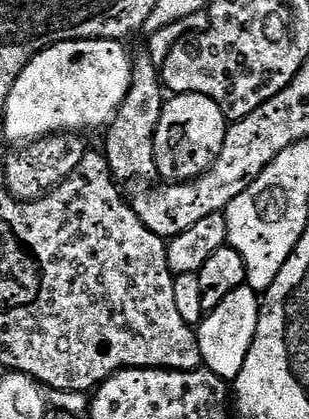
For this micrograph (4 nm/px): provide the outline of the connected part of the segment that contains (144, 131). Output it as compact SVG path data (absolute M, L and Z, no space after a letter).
M136 56L133 59L133 80L127 97L121 102L121 108L104 132L106 135L103 154L109 163L109 170L113 172L114 180L149 179L157 175L153 141L163 106L161 87L163 91L163 79L162 76L161 79L157 76L157 67L153 64L152 57Z

